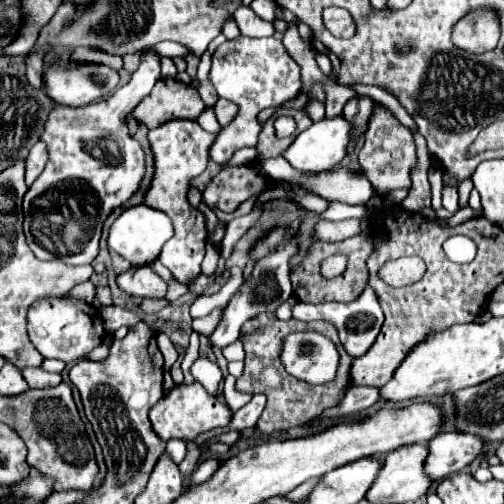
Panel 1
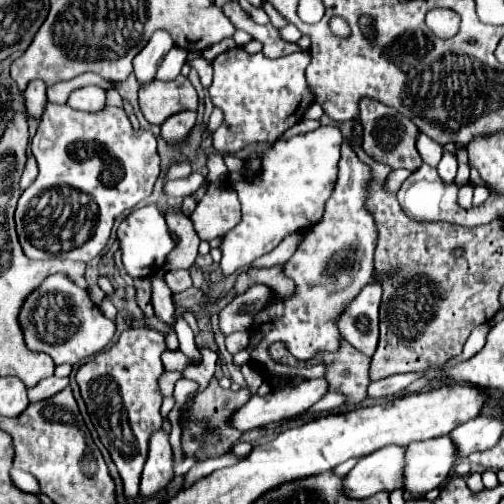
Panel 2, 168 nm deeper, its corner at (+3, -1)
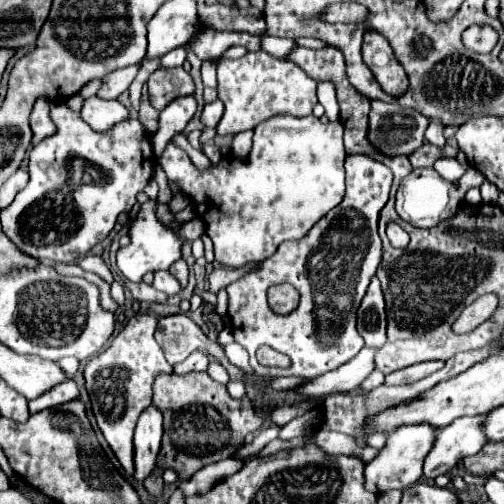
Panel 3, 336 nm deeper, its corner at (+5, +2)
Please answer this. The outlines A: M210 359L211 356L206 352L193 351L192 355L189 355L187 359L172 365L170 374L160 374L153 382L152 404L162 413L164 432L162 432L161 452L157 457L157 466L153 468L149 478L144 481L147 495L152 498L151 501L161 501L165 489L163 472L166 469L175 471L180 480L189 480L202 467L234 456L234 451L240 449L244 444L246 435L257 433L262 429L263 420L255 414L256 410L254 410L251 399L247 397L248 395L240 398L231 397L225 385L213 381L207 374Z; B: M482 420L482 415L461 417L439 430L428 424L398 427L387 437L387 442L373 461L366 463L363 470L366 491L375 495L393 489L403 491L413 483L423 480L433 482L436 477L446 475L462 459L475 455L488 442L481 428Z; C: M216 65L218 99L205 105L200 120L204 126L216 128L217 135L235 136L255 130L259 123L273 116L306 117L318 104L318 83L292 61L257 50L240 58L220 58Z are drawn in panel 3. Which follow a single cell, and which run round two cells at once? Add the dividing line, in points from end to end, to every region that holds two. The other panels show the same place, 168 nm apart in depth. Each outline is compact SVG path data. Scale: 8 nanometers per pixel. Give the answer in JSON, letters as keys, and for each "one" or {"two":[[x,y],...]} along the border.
{"A":{"two":[[206,371],[192,370],[185,374],[171,372]]},"B":{"two":[[437,430],[432,440],[432,445],[422,462],[421,477],[423,479]]},"C":{"two":[[218,97],[222,102],[223,112],[216,127]]}}

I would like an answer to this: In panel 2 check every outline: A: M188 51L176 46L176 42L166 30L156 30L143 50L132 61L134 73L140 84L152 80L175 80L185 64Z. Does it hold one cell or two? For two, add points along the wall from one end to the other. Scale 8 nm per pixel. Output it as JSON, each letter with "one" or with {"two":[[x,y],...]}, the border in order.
{"A":{"two":[[175,45],[162,58],[153,76],[154,78]]}}

